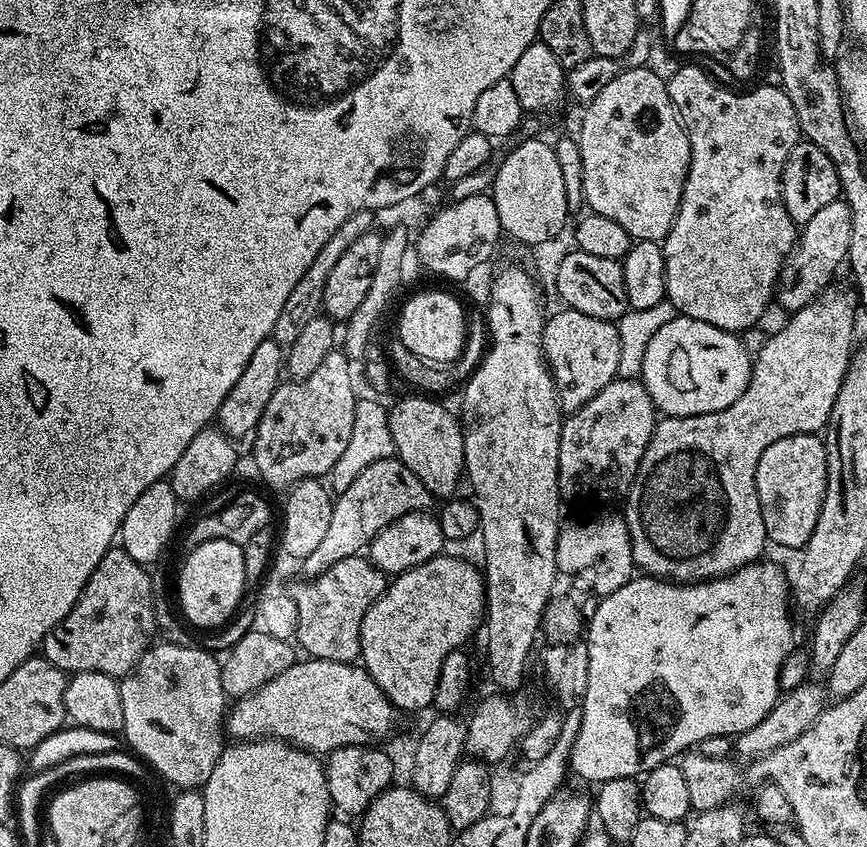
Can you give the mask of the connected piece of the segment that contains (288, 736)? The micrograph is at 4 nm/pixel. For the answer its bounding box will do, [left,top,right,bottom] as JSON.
[226,658,398,758]

